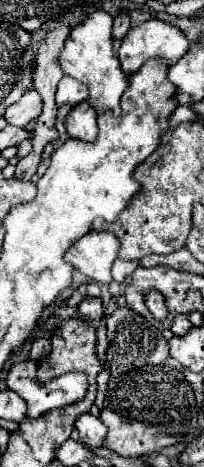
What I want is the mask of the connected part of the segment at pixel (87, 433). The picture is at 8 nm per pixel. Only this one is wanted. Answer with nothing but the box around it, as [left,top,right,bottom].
[74,413,106,447]

